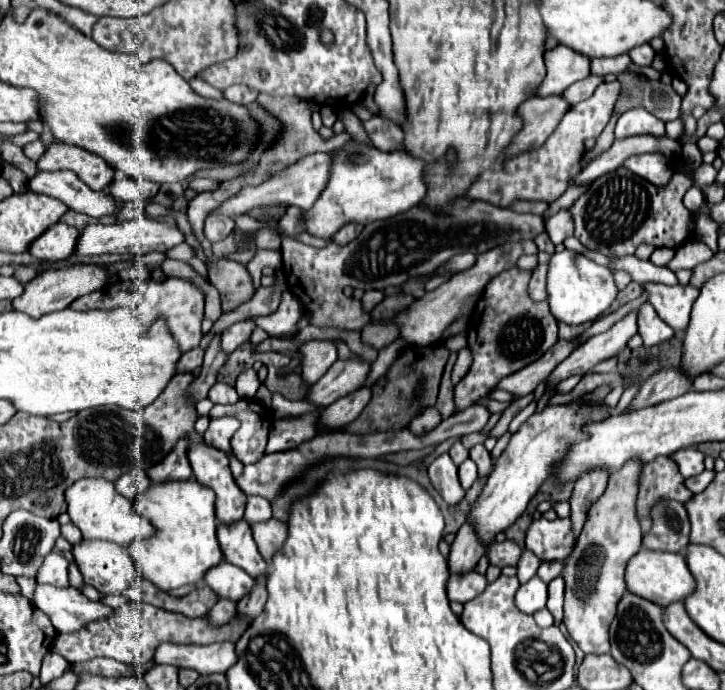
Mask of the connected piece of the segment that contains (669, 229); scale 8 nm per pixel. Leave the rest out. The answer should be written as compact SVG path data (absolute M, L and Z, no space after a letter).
M618 168L600 176L590 188L568 208L574 220L574 236L602 254L634 254L638 244L654 244L656 248L674 248L690 236L692 212L686 210L682 198L692 186L692 178L674 172L666 186L656 186L626 168Z

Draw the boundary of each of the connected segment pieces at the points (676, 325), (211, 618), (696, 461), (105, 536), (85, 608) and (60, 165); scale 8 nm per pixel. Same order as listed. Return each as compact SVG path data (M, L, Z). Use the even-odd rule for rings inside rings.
M644 282L644 292L648 294L648 300L662 320L666 320L668 326L672 326L676 332L686 330L686 324L690 322L690 310L694 300L698 298L698 288L694 286L666 286L666 284L654 284Z
M220 598L218 604L206 614L206 618L212 626L224 626L234 618L234 608L236 608L236 604L232 600L222 600Z
M686 448L686 450L678 450L676 454L672 454L672 458L676 460L680 472L684 478L696 476L704 470L704 454L696 448Z
M94 478L78 480L78 484L74 484L66 492L66 502L68 502L70 520L80 528L86 540L108 540L128 550L132 540L136 538L146 540L146 538L152 538L156 532L154 524L142 514L138 514L134 510L134 504L126 500L122 494L118 494L114 484L108 480L94 480Z
M36 584L34 588L34 606L38 606L42 612L46 612L58 628L58 632L74 632L76 628L82 628L90 620L100 620L110 616L112 608L88 600L80 590L68 586L46 586Z
M54 142L46 146L46 152L38 160L38 168L72 170L92 190L104 190L114 178L114 170L100 156L94 156L94 152L64 142Z

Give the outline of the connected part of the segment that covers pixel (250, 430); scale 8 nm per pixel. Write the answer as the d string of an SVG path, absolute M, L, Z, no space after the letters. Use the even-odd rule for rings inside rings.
M238 400L230 406L214 406L210 418L234 416L240 420L240 428L232 436L232 452L242 464L258 462L264 456L264 446L270 432L270 410L258 400Z

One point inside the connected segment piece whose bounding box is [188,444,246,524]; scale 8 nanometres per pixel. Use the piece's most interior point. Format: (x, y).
(211, 469)

